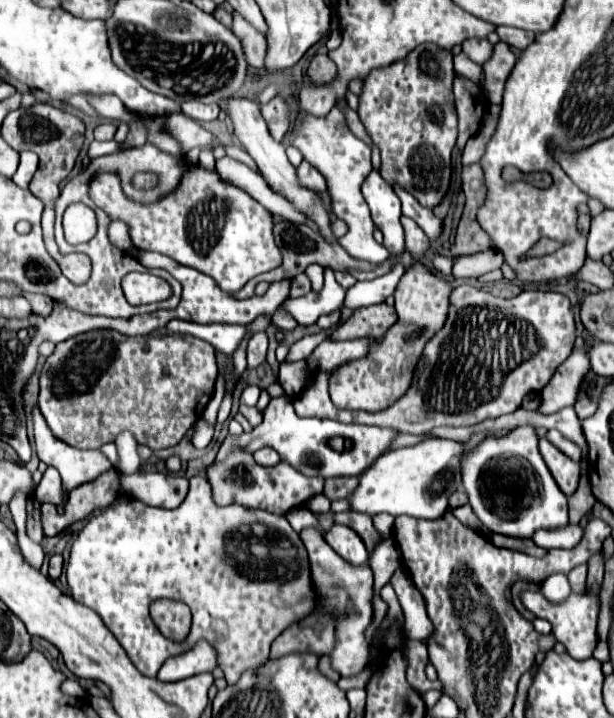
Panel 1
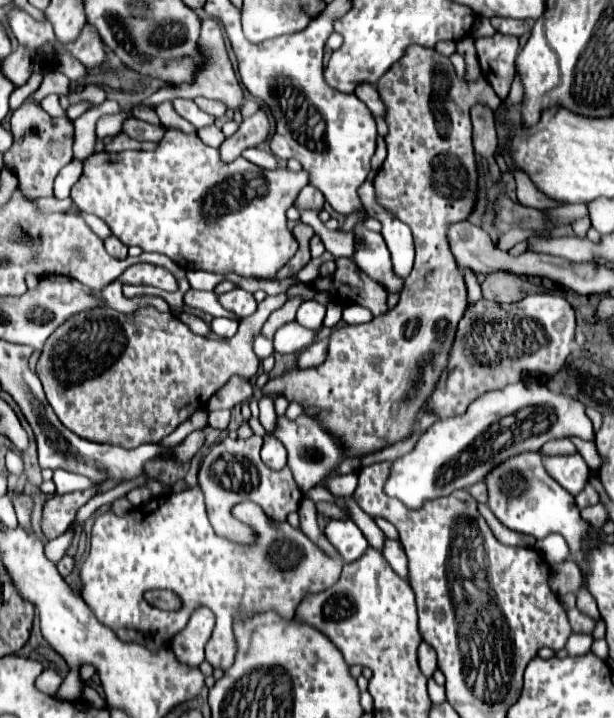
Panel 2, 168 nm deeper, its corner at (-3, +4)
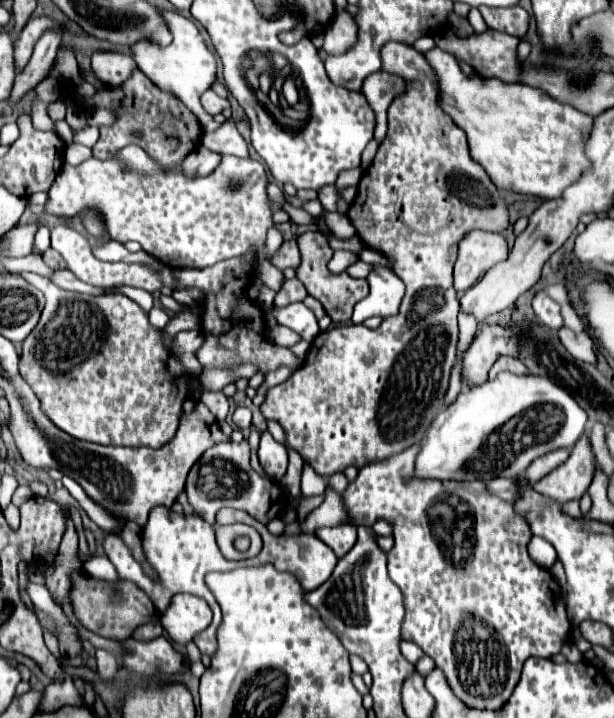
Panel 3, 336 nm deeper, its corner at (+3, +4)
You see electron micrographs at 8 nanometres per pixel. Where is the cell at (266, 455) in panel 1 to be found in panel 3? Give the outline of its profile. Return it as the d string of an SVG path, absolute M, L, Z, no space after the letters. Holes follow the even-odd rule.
M264 431L262 437L260 437L258 459L260 459L260 465L268 473L270 479L280 481L286 475L286 469L288 469L288 451L286 451L284 445L276 443L268 431Z

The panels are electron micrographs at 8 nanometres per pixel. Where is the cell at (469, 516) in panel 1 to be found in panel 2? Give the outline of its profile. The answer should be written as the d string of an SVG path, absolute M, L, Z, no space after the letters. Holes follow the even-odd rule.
M480 505L480 513L486 519L486 523L490 525L490 529L494 531L494 535L498 537L500 543L504 543L504 545L520 545L520 547L534 547L534 541L536 541L534 537L528 537L528 535L518 533L518 531L508 531L508 527L504 527L494 517L494 513L488 509L488 505Z

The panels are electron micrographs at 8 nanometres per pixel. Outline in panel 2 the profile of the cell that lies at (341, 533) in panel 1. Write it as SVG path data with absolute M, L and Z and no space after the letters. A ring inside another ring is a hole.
M332 519L326 525L324 535L338 549L338 553L344 559L344 563L356 561L368 549L368 541L366 541L364 533L350 519L340 519L340 521Z

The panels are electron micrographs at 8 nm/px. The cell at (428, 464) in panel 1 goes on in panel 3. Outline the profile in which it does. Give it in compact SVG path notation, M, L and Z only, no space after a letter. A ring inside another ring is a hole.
M498 373L494 381L486 381L478 387L466 389L458 395L458 399L442 409L432 425L428 427L426 437L420 443L420 451L416 455L414 473L406 477L410 479L438 479L438 481L490 481L494 477L516 477L518 473L526 471L526 467L540 455L560 449L560 447L572 447L584 433L584 419L586 413L580 409L576 399L556 383L536 377L536 375L514 375L514 373ZM518 417L518 427L514 431L514 437L510 435L510 421Z

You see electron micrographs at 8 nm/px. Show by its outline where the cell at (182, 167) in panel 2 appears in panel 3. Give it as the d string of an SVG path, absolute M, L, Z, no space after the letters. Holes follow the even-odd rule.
M128 145L120 149L120 153L114 159L100 161L96 157L90 157L88 161L76 167L64 165L48 191L50 199L46 203L46 213L58 215L58 217L62 215L74 217L84 211L94 211L104 221L104 227L110 239L118 243L138 241L148 255L152 255L154 259L158 259L160 263L172 269L184 269L184 267L206 269L224 259L246 257L252 251L252 257L244 263L244 267L246 271L254 267L252 285L260 288L257 301L266 312L276 295L276 292L266 287L260 279L260 265L266 261L266 235L268 235L268 229L274 227L272 205L270 205L272 201L266 189L268 183L270 183L270 177L264 165L258 163L256 159L240 159L232 155L222 155L222 163L210 175L188 177L182 169L182 163L176 163L170 169L164 169L162 165L156 165L156 161L152 161L152 157L144 149L136 145Z

